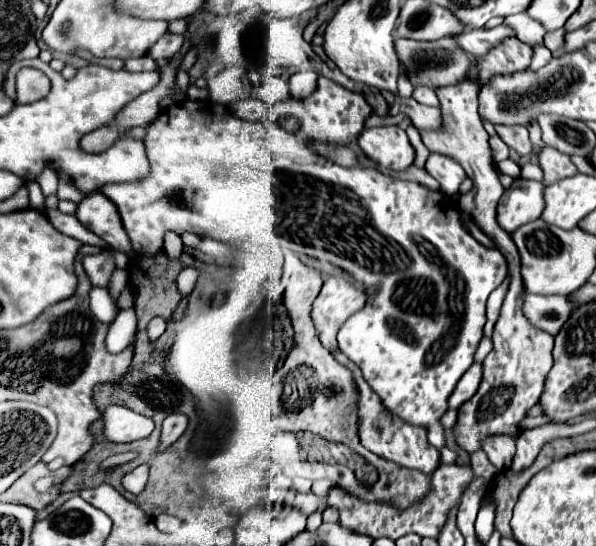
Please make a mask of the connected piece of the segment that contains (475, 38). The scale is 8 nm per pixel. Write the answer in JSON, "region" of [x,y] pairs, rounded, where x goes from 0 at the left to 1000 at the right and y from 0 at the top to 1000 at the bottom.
{"region":[[[839,46],[839,49],[829,49],[829,53],[805,49],[805,53],[789,53],[789,57],[772,60],[768,79],[789,101],[812,101],[829,82],[836,82],[839,71],[849,71],[849,68],[866,68],[866,57],[852,46]]]}

